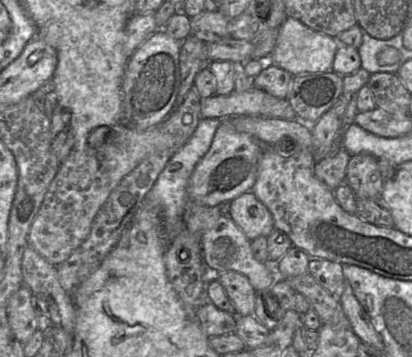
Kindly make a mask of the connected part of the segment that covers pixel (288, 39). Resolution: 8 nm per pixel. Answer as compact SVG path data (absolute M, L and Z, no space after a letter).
M287 17L279 28L274 49L266 63L282 68L293 76L333 72L332 65L338 46L336 38L319 33L299 20Z

